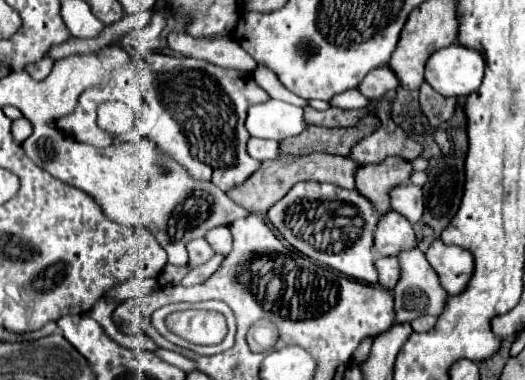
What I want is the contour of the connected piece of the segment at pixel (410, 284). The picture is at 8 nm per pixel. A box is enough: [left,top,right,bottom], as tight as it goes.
[394,247,448,323]

